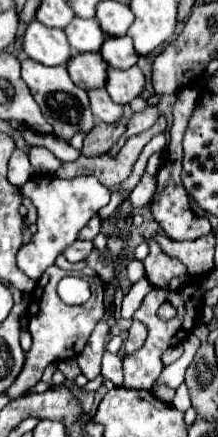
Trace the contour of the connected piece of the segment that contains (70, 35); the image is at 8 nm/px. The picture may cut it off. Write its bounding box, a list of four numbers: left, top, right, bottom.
[65,16,105,52]

